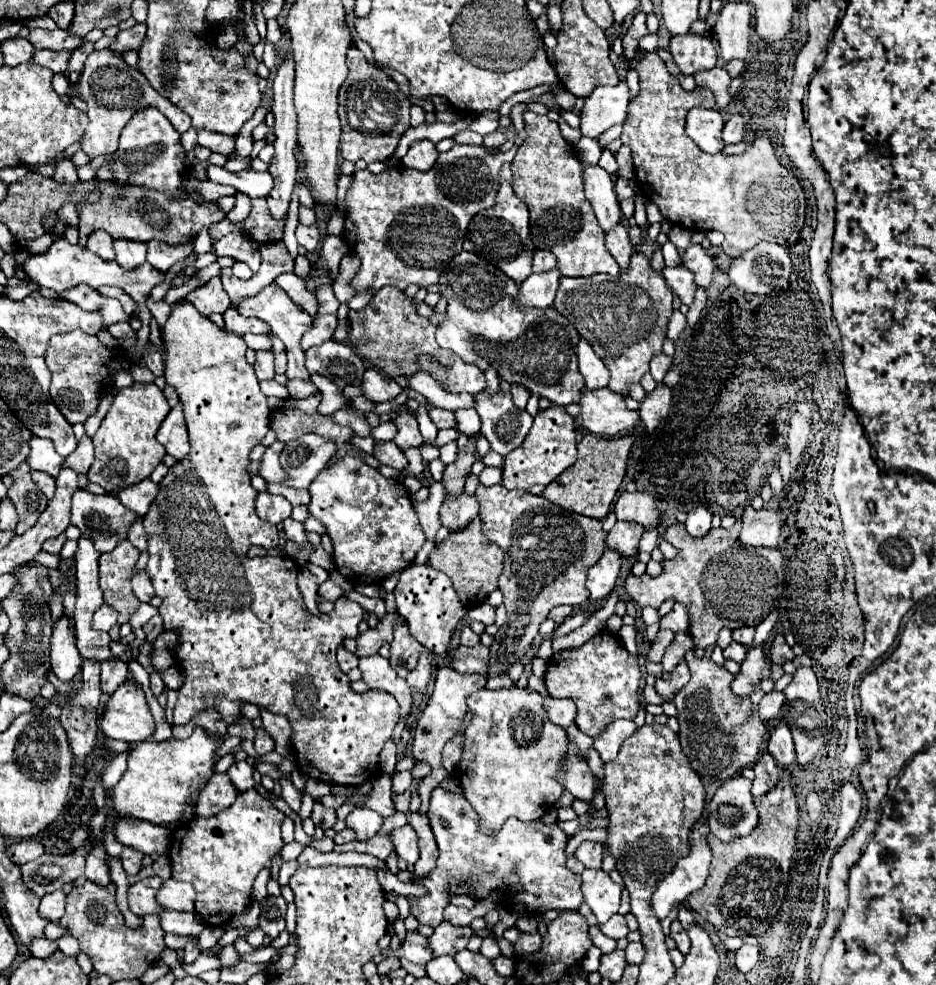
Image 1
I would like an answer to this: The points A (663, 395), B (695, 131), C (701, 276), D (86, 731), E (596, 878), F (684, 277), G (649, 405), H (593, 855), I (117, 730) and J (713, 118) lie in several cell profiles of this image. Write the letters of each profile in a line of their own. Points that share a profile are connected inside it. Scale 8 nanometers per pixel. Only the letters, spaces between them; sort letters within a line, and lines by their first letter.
A G
B J
C
D
E
F
H
I

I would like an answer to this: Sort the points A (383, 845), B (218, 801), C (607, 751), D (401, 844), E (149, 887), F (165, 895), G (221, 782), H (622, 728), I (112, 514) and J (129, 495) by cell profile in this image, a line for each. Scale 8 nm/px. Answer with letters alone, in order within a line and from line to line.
A
B G
C H
D
E
F
I
J

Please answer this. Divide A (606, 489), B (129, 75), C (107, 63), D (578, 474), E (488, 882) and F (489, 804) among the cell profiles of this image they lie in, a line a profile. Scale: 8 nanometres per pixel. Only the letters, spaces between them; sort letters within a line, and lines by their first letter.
A D
B C
E
F

